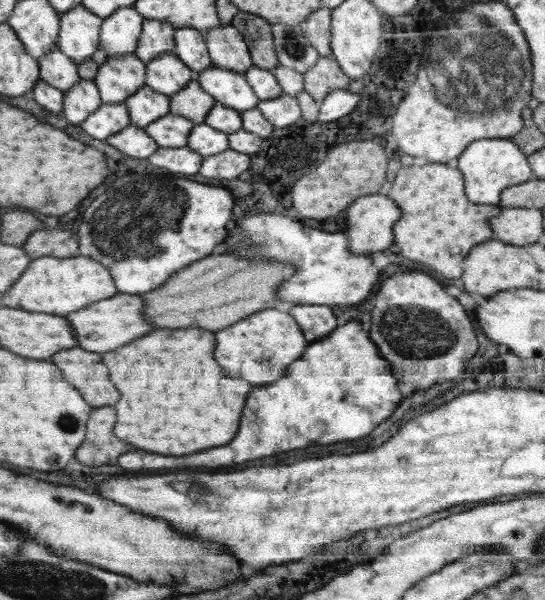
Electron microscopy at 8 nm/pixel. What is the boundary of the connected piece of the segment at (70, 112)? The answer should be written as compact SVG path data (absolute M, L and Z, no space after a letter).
M93 80L80 81L65 91L64 115L70 123L84 123L91 113L96 112L104 103L99 86Z

